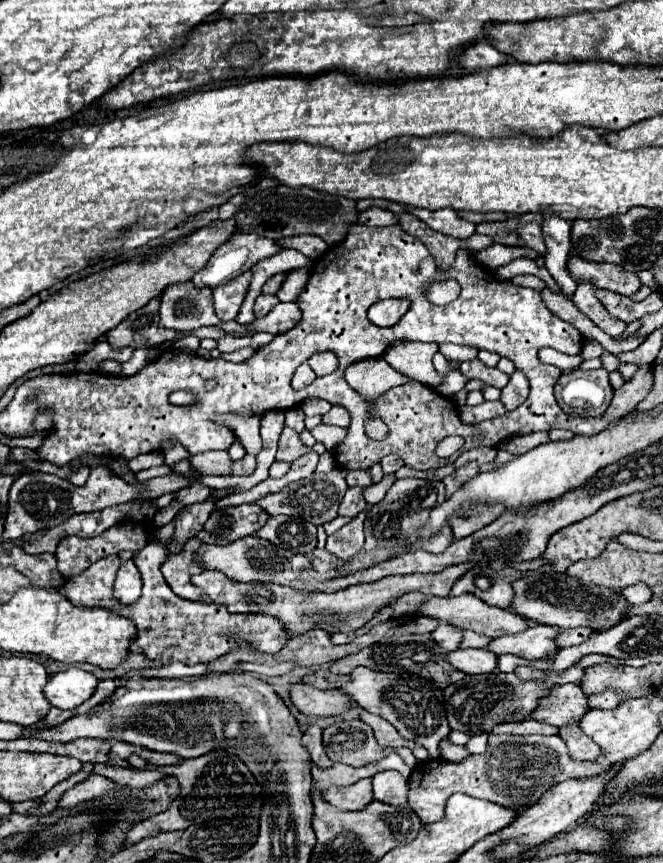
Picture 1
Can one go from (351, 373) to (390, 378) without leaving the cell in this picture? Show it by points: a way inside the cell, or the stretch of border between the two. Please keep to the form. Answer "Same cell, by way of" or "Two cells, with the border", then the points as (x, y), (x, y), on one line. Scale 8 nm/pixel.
Same cell, by way of (365, 383)

